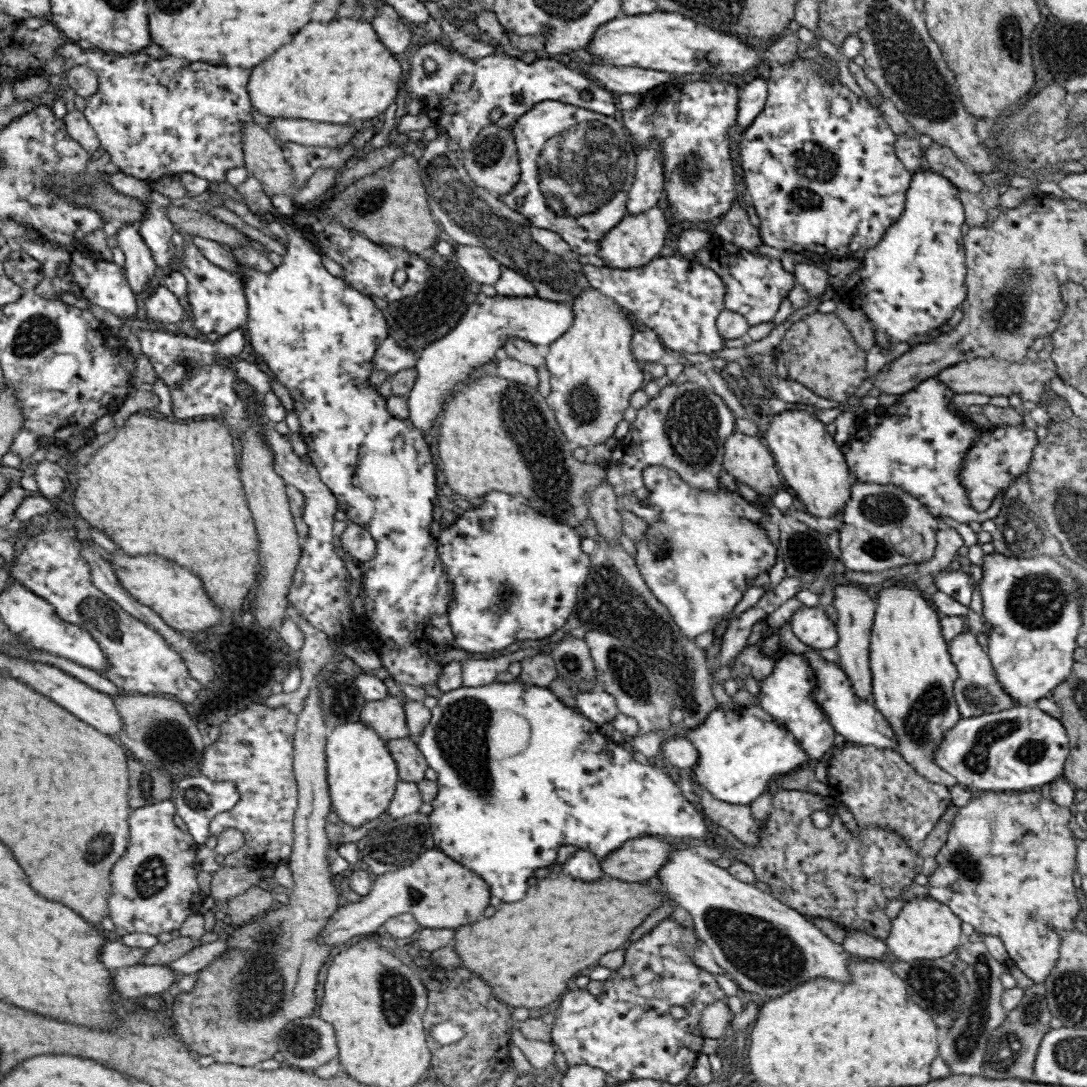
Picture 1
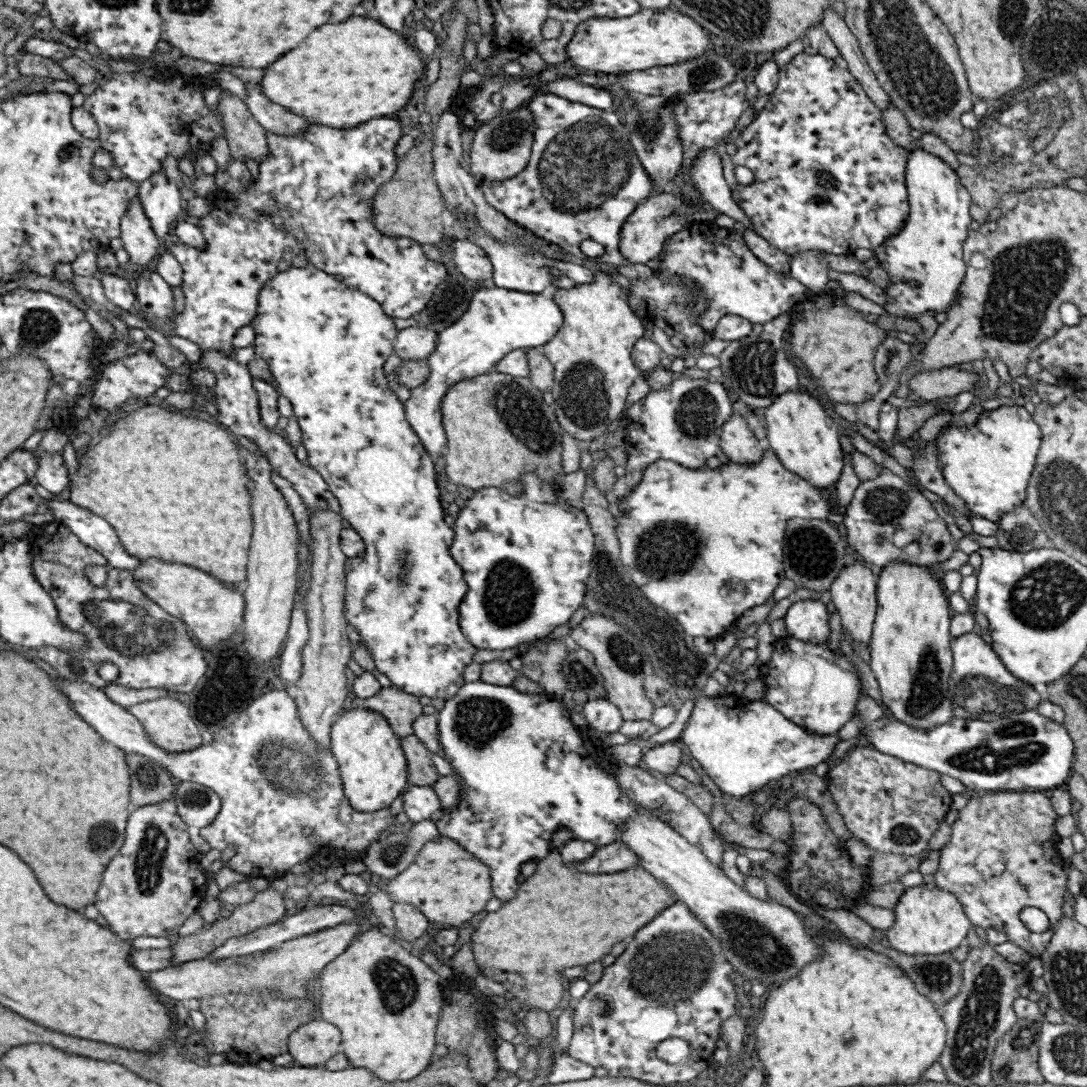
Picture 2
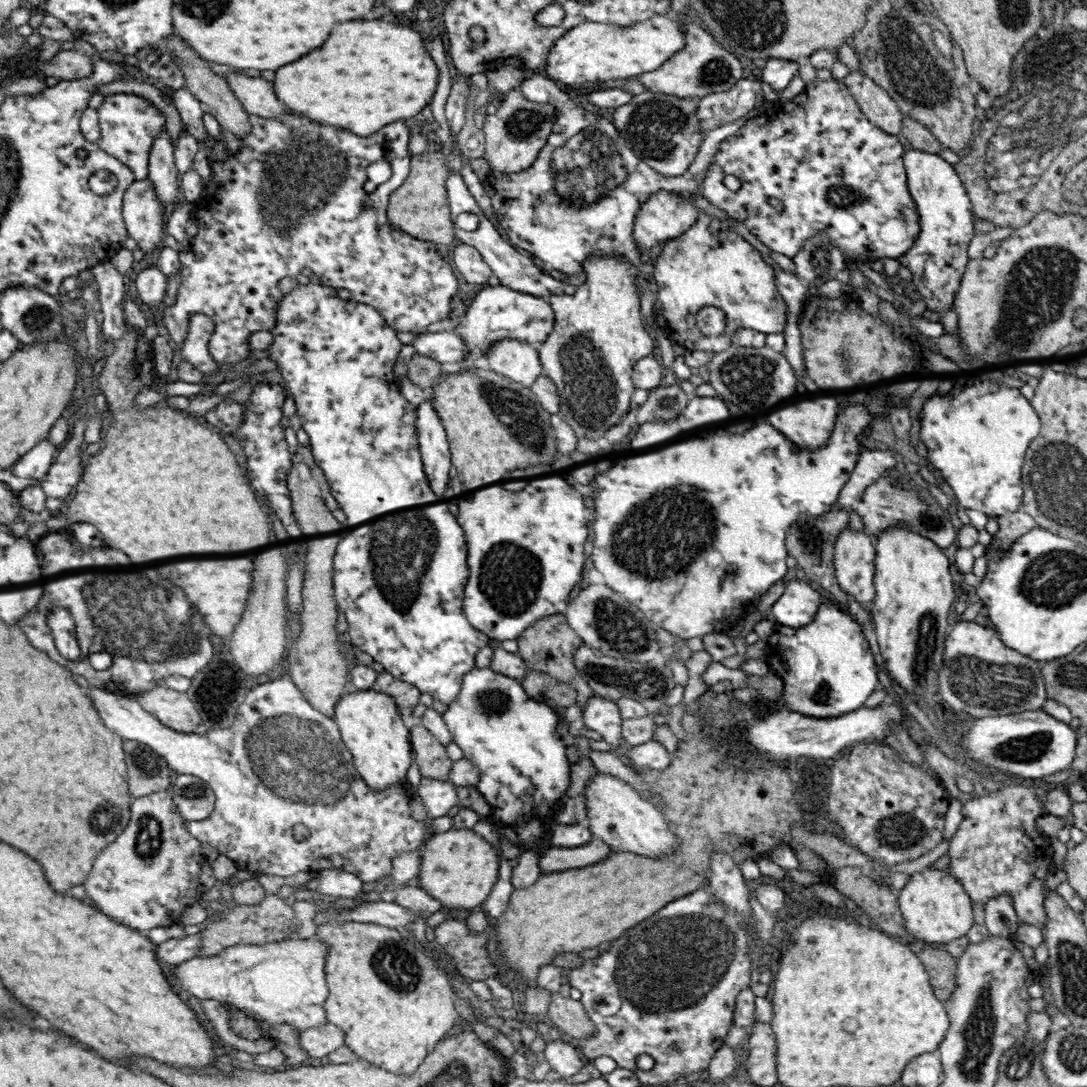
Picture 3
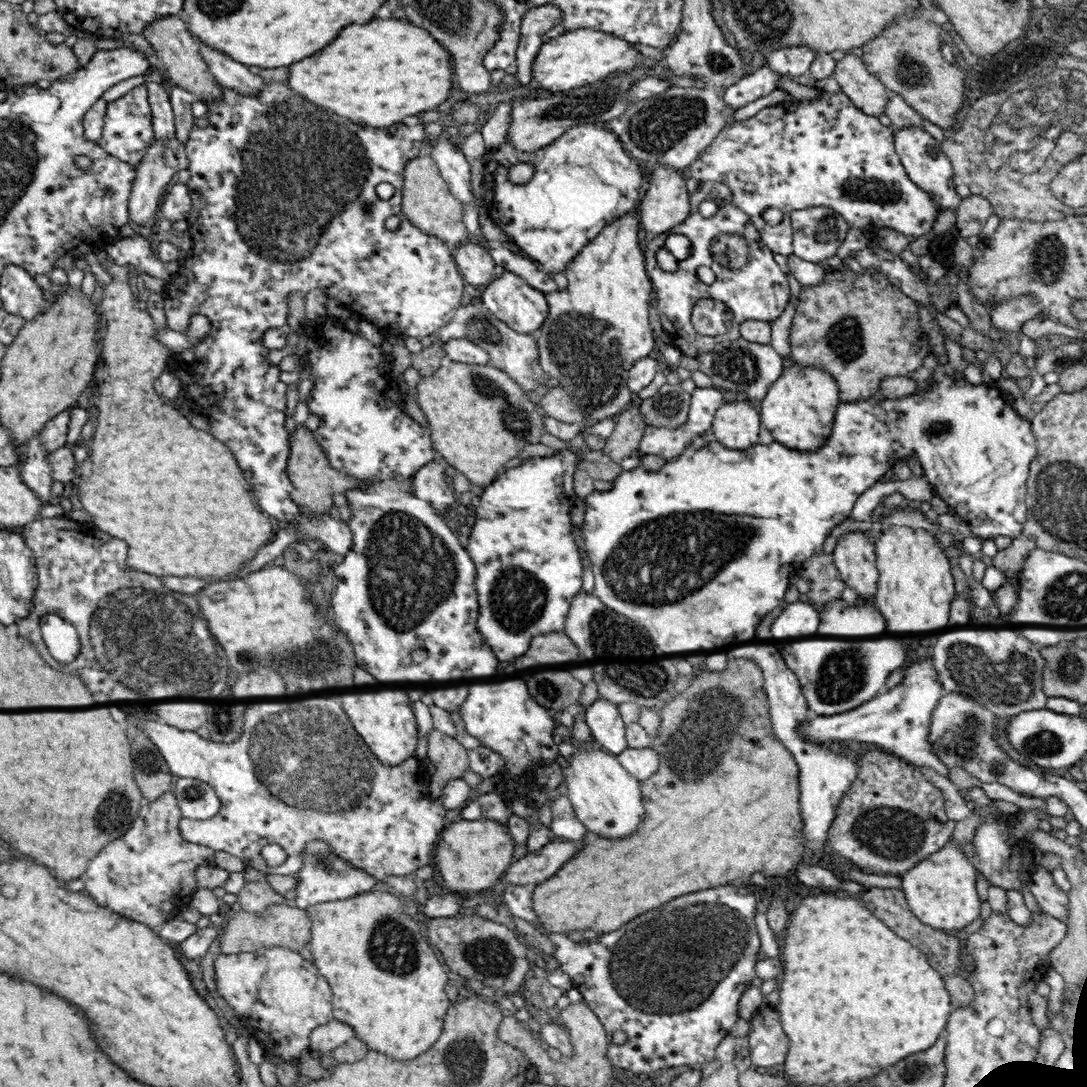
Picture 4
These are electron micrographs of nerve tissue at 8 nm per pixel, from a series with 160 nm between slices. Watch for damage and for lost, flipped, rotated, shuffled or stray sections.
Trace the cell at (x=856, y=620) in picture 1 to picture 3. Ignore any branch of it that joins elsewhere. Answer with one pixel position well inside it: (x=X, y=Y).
(x=853, y=558)

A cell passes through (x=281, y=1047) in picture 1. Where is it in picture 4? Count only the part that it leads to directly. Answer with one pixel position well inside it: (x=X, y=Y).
(x=333, y=1034)

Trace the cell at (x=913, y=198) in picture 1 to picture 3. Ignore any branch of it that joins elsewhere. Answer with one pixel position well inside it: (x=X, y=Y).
(x=936, y=261)

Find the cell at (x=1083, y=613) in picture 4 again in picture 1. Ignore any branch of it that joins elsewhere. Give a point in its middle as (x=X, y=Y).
(x=1032, y=605)

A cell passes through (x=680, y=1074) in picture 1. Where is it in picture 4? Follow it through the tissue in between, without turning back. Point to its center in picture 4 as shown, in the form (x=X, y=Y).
(x=672, y=981)

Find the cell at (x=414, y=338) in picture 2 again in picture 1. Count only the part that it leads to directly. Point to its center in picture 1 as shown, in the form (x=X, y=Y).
(x=390, y=357)

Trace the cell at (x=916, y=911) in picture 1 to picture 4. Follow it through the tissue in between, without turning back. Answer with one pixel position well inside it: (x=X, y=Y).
(x=940, y=892)

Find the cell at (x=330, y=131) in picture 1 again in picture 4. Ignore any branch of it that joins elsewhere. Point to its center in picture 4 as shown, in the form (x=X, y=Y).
(x=232, y=76)

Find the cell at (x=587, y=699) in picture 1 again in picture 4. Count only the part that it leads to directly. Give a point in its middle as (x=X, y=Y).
(x=603, y=722)

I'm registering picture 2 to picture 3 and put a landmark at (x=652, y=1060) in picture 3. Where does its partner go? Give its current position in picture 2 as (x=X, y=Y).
(x=653, y=1062)

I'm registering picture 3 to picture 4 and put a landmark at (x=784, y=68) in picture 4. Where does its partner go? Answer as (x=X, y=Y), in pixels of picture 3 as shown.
(x=785, y=71)

